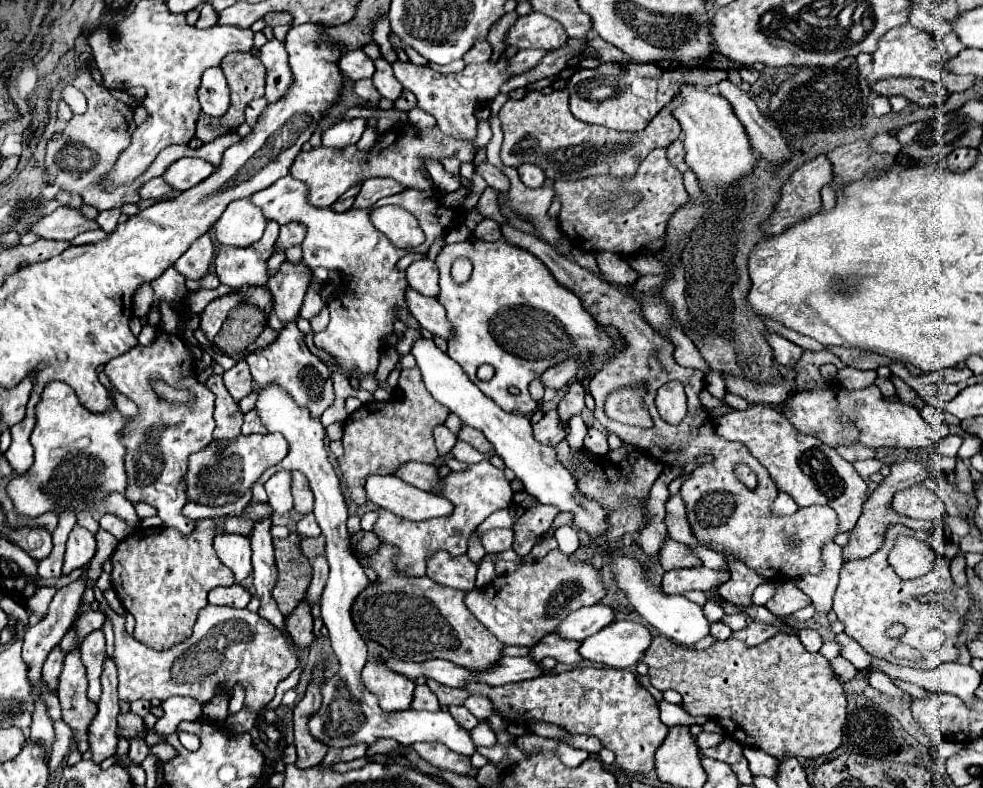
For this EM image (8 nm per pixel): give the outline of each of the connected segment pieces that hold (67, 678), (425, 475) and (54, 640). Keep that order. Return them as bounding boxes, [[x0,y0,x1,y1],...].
[[58,648,98,752],[396,462,442,492],[22,578,86,684]]

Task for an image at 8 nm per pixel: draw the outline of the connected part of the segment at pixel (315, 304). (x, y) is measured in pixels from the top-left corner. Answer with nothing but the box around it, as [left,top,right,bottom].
[300,284,324,320]

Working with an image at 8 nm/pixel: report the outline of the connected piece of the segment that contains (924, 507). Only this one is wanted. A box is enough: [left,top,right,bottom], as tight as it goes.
[892,486,946,520]

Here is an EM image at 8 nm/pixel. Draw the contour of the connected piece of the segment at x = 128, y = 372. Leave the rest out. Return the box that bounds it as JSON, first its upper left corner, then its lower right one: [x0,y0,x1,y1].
[104,324,216,536]

